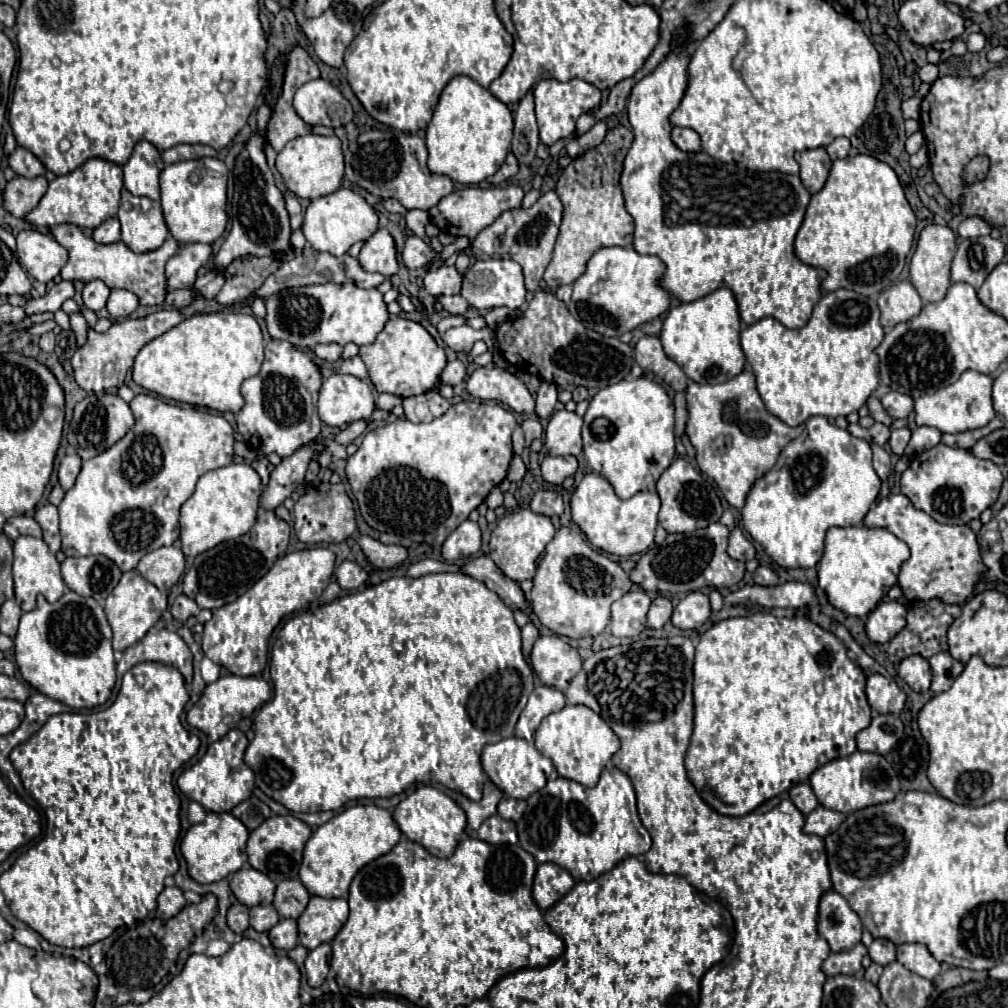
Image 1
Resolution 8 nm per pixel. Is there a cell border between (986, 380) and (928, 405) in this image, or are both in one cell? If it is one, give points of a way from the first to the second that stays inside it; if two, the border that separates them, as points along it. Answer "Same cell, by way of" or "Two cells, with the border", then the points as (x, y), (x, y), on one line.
Same cell, by way of (956, 405), (931, 402)

